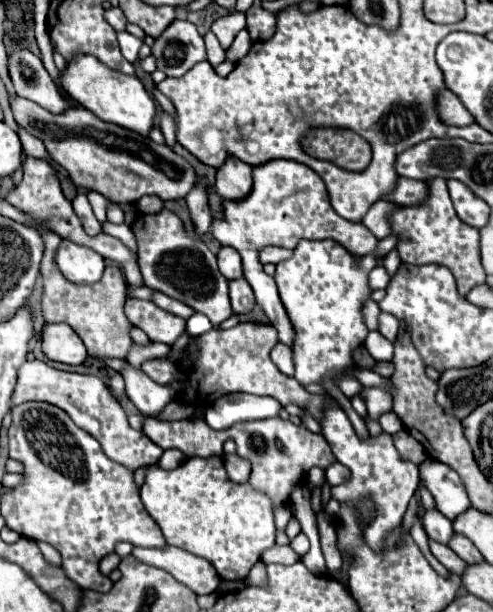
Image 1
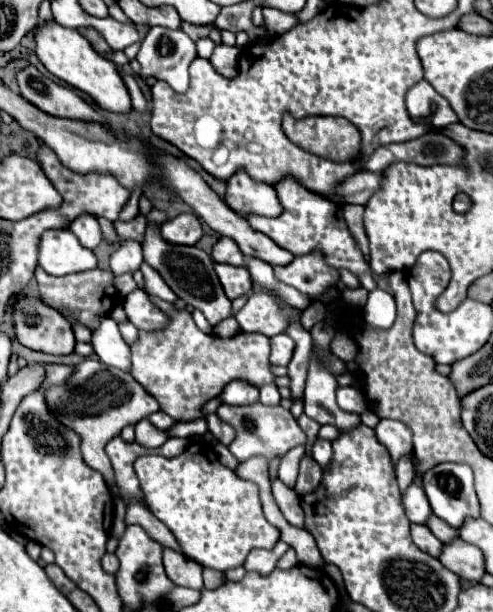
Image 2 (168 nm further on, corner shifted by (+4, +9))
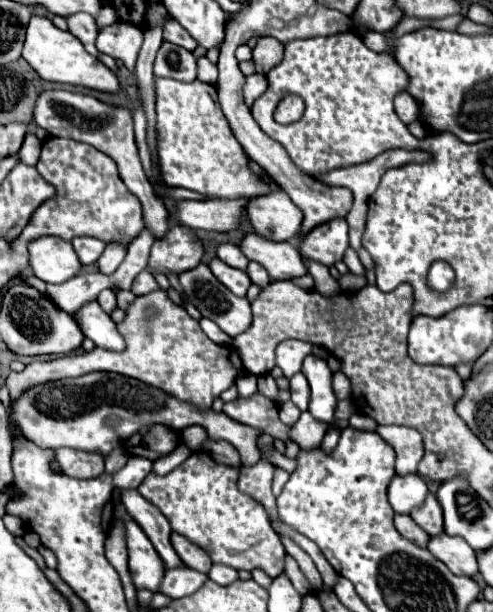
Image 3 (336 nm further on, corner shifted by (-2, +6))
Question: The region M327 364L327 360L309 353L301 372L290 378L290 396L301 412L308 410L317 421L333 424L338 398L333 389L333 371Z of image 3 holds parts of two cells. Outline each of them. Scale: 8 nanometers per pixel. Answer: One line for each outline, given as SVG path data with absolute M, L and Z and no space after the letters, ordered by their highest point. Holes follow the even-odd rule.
M309 353L303 360L301 372L310 388L309 413L317 421L333 424L338 398L333 389L333 371L327 364L327 360Z
M303 372L292 375L289 381L291 401L301 412L308 410L310 400L310 388Z

